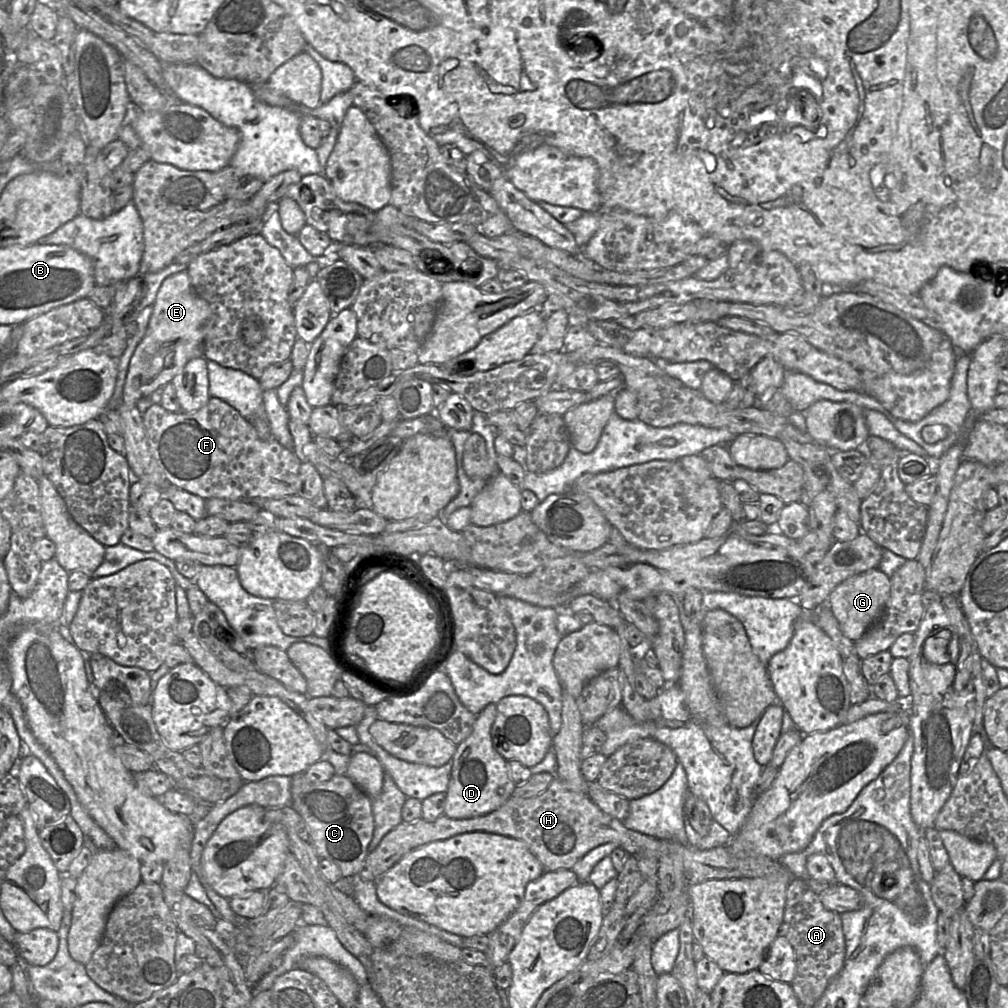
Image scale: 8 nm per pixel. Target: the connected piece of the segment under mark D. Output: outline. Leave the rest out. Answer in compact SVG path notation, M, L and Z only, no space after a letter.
M496 704L487 705L477 715L471 734L457 745L451 760L452 773L443 814L451 819L470 819L489 814L504 805L517 787L510 777L508 762L493 746L491 728L496 715Z

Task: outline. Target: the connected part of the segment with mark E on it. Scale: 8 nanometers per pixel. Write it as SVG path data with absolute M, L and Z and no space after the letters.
M187 270L166 278L153 303L145 335L130 358L121 404L136 406L141 398L171 383L191 359L203 357L204 336L211 316L209 303L193 292Z

